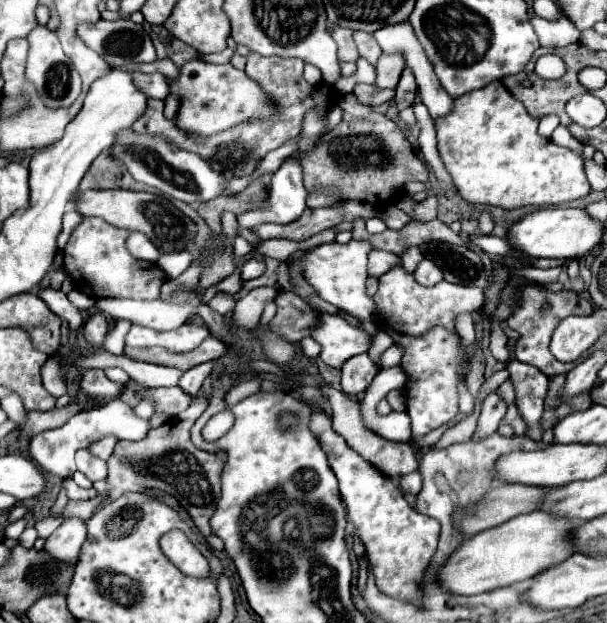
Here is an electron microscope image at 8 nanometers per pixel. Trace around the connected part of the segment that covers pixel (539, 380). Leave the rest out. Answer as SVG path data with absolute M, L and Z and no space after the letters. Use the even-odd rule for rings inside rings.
M516 359L508 363L508 371L510 371L510 379L514 381L518 411L522 419L528 423L528 437L532 437L534 441L540 441L542 431L538 421L544 411L544 399L546 399L550 381L536 367L520 363Z

